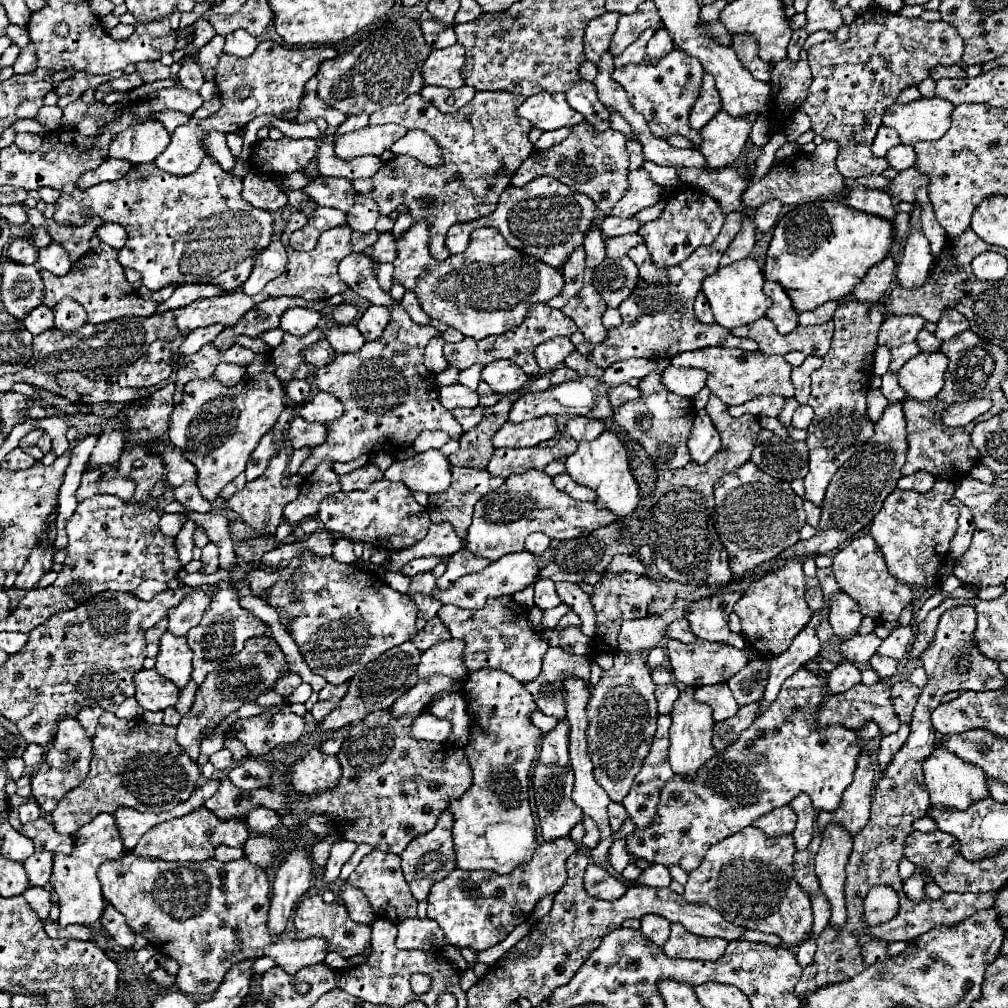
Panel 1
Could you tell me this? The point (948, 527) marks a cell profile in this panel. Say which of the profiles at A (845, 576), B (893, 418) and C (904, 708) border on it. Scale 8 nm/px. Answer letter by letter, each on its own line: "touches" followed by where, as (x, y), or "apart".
A: touches (886, 564)
B: touches (881, 506)
C: apart

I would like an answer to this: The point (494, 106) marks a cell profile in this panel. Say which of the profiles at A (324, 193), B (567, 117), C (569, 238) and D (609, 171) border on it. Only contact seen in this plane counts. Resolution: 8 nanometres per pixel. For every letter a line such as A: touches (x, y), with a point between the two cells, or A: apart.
A: touches (352, 187)
B: touches (521, 116)
C: touches (492, 211)
D: touches (525, 159)

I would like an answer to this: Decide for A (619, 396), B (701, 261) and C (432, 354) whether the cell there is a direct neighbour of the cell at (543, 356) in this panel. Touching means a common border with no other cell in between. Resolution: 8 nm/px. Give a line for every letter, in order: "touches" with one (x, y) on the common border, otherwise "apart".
A: apart
B: touches (572, 343)
C: apart

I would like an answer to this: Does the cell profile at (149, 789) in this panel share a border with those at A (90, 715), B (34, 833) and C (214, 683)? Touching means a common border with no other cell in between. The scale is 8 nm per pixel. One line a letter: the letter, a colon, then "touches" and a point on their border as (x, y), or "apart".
A: touches (97, 724)
B: touches (58, 831)
C: touches (182, 748)

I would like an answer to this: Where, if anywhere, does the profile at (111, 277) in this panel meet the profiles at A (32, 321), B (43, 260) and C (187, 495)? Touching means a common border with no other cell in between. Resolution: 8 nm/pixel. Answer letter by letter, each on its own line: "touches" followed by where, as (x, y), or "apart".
A: touches (47, 306)
B: touches (54, 272)
C: apart

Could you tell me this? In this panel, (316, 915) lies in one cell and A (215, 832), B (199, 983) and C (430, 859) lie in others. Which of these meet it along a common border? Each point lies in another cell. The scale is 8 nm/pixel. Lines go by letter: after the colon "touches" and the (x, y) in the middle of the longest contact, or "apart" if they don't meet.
A: apart
B: touches (314, 935)
C: apart

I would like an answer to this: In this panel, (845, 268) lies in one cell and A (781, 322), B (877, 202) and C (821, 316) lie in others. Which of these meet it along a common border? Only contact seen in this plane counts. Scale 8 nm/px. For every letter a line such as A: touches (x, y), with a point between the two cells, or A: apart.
A: touches (785, 293)
B: touches (867, 213)
C: touches (818, 307)

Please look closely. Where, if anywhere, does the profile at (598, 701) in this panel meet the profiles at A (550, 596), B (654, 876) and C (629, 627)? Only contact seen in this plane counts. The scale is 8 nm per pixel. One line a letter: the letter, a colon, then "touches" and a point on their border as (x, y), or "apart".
A: apart
B: apart
C: touches (630, 652)

